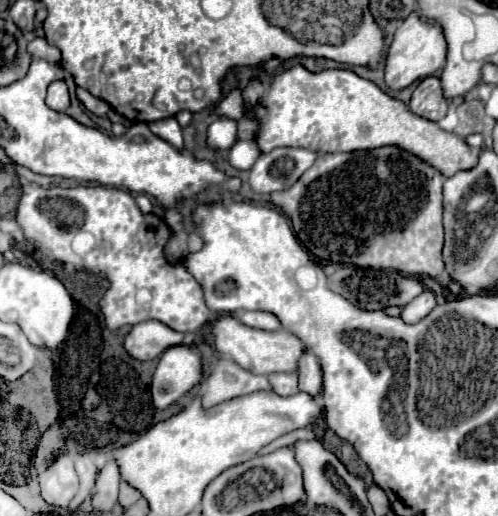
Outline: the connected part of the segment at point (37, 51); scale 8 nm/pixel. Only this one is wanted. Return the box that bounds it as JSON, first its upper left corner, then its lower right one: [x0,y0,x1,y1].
[29,37,61,63]

